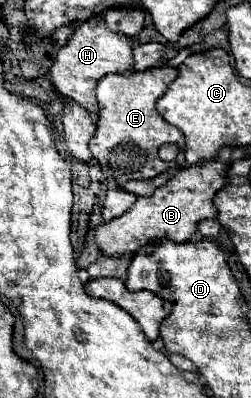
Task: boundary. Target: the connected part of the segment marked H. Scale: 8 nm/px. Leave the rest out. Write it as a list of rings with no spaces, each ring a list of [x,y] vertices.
[[[90,17],[88,21],[80,23],[74,27],[72,37],[68,39],[68,43],[58,51],[56,63],[50,69],[50,83],[54,87],[56,93],[60,93],[62,97],[68,97],[72,101],[76,101],[78,105],[82,105],[86,111],[90,113],[98,113],[98,107],[94,107],[96,103],[96,83],[106,77],[108,73],[120,73],[120,71],[128,71],[134,63],[132,57],[132,47],[130,47],[132,39],[124,37],[124,35],[116,35],[112,33],[102,17]]]

